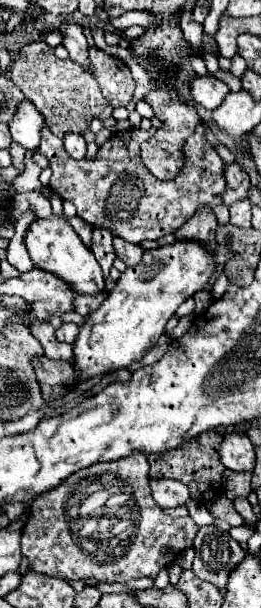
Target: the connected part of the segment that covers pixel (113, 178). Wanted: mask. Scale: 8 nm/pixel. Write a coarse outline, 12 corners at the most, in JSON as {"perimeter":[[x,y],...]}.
{"perimeter":[[45,126],[49,188],[77,216],[139,244],[173,234],[227,188],[203,134],[177,178],[151,176],[117,132],[75,160]]}

